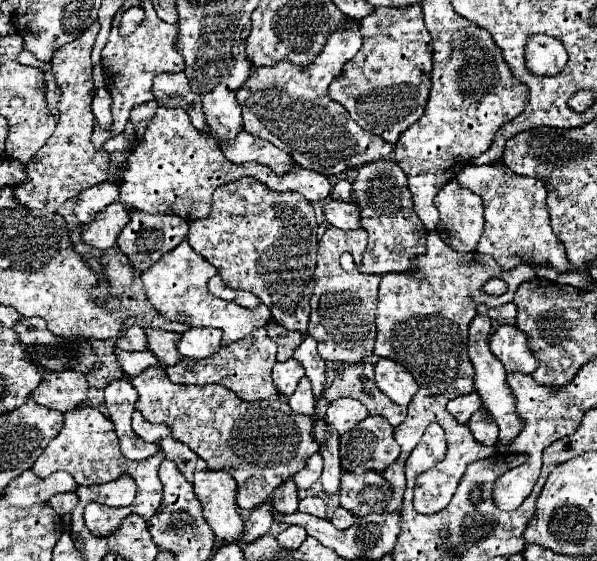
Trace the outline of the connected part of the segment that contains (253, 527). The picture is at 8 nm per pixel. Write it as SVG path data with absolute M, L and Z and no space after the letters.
M268 499L266 503L262 503L260 507L256 507L250 513L250 519L244 523L244 535L238 539L238 543L250 543L254 539L258 539L260 535L270 531L272 525L272 515L268 515L268 507L272 507L272 499Z

